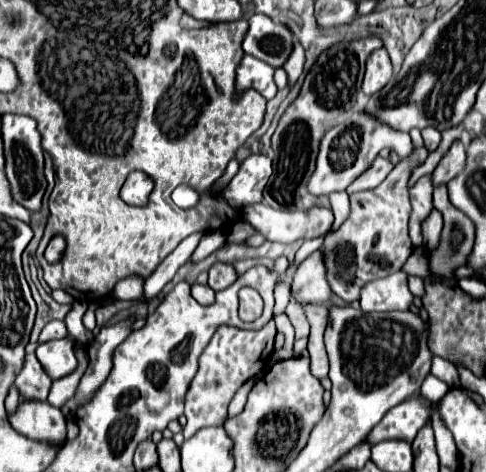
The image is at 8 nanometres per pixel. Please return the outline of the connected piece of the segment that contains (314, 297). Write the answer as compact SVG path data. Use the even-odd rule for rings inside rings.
M319 251L311 253L295 271L293 281L291 281L291 295L301 307L305 307L309 303L329 305L331 291L329 291L329 283L325 279L323 255Z

